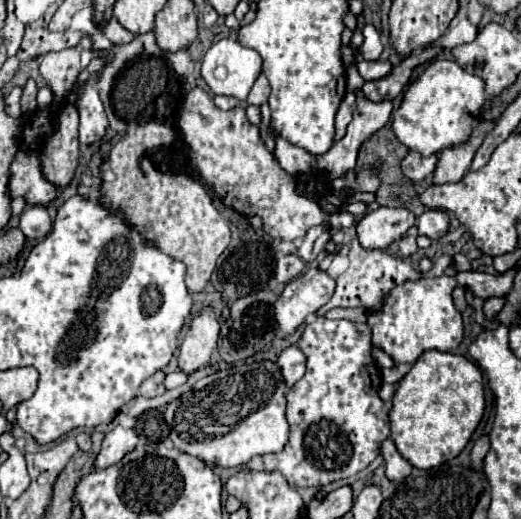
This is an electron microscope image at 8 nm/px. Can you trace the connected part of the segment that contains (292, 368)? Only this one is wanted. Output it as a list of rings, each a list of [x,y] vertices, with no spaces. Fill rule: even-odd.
[[[290,345],[280,353],[278,365],[286,379],[286,385],[292,387],[306,373],[306,355],[300,351],[298,345]]]

